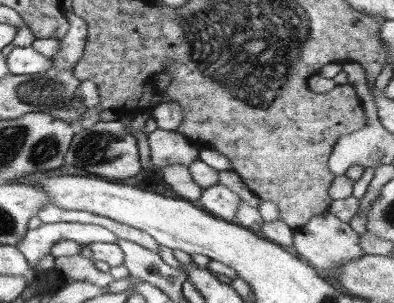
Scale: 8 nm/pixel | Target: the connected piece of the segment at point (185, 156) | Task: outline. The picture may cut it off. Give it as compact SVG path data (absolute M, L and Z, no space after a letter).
M157 127L148 134L151 151L151 164L157 168L179 164L189 168L198 160L199 148L188 137L177 131Z

